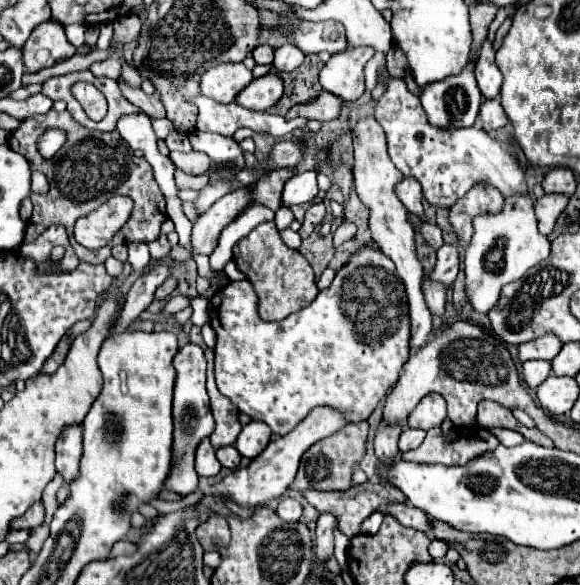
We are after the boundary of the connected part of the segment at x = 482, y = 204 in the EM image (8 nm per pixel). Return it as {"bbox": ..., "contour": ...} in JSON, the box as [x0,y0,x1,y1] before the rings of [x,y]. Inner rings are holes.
{"bbox":[449,184,503,250],"contour":[[[479,184],[449,210],[449,224],[463,250],[467,250],[473,236],[473,218],[477,214],[497,214],[501,206],[503,196],[495,188]]]}

